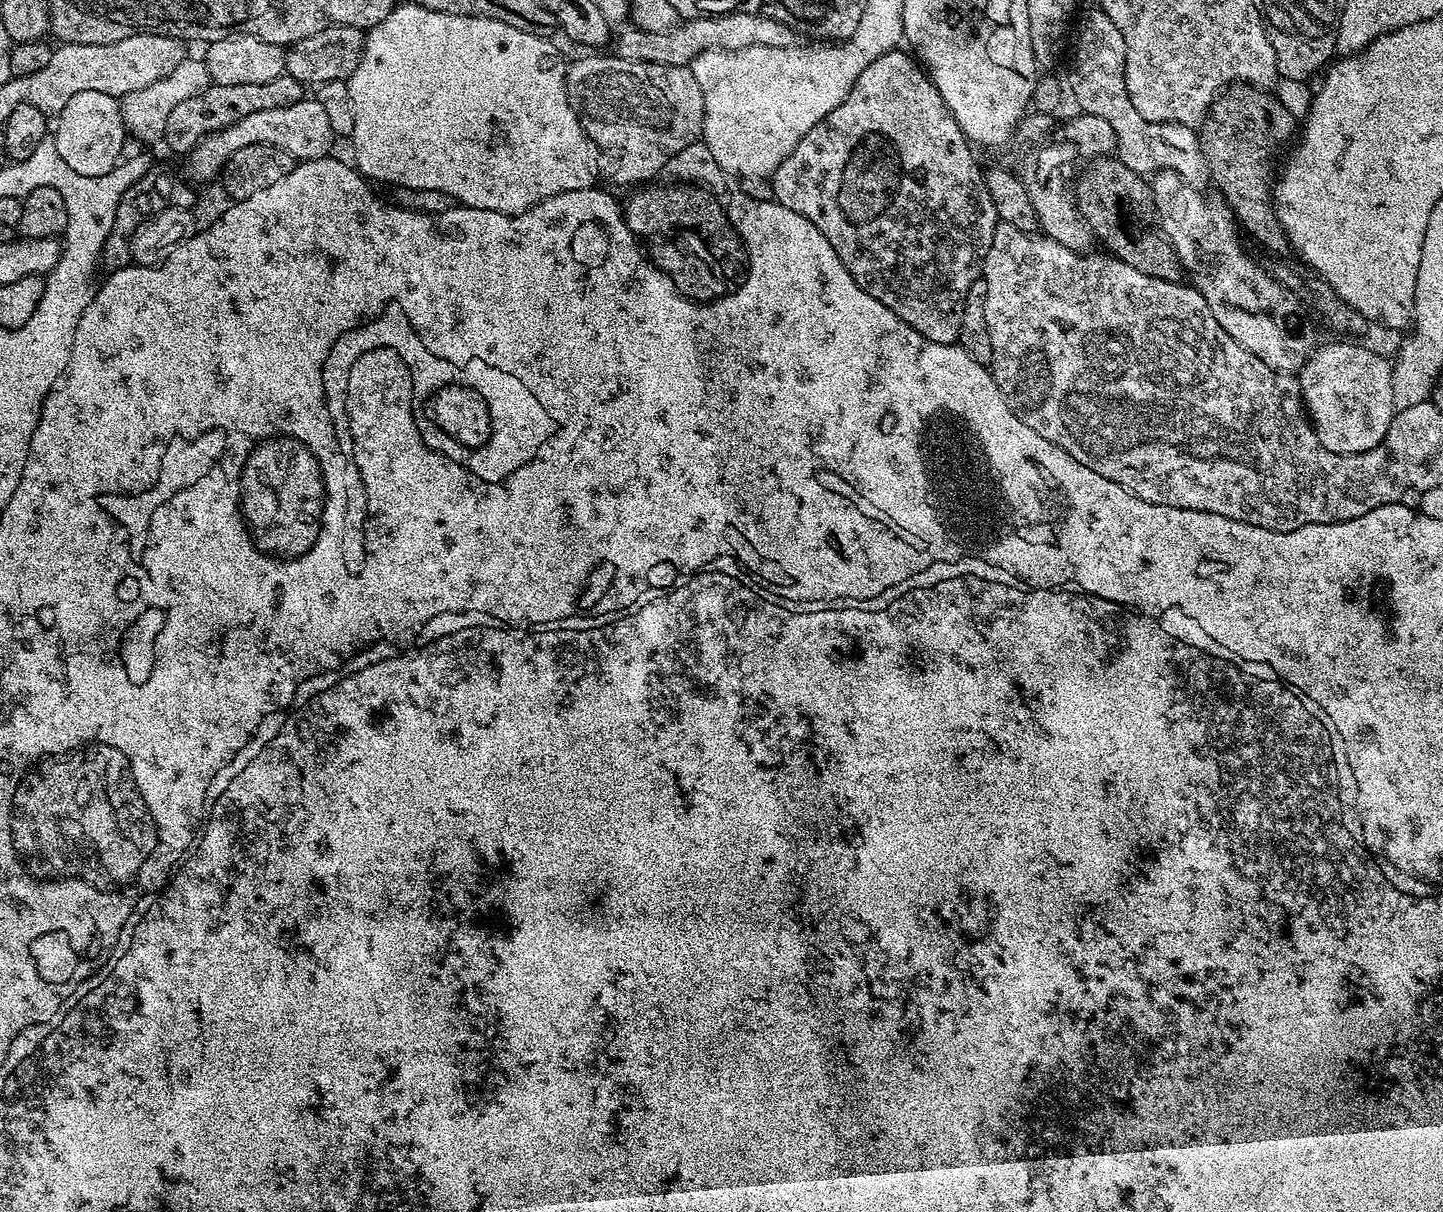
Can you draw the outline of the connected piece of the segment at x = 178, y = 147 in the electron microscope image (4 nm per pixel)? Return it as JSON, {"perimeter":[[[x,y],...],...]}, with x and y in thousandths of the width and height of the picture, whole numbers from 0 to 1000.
{"perimeter":[[[195,62],[190,68],[182,68],[179,71],[154,71],[145,68],[134,81],[129,81],[115,97],[115,107],[112,113],[113,118],[116,118],[119,125],[129,127],[141,112],[154,107],[168,97],[170,94],[179,94],[179,91],[193,91],[195,87],[204,87],[204,84],[211,82],[211,70],[204,64]]]}

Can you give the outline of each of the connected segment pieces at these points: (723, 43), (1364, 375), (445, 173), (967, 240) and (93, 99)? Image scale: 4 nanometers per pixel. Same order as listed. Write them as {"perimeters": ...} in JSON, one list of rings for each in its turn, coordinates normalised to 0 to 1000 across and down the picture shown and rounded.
{"perimeters":[[[[500,10],[490,13],[481,13],[464,22],[455,25],[452,21],[432,21],[426,27],[426,45],[437,51],[448,51],[456,54],[479,54],[484,45],[498,41],[498,43],[511,43],[523,38],[534,40],[550,40],[553,36],[553,27],[551,23],[545,21],[536,15],[531,15],[525,10]]],[[[915,283],[901,304],[900,313],[906,346],[909,347],[913,358],[913,365],[916,365],[919,371],[931,376],[940,376],[958,365],[958,361],[962,357],[967,336],[965,321],[965,300],[959,298],[952,288],[945,287],[942,284]]],[[[291,2],[279,3],[272,7],[264,20],[254,24],[252,40],[249,42],[249,50],[247,52],[245,61],[240,65],[240,80],[245,96],[243,131],[250,145],[261,153],[275,152],[277,155],[283,155],[283,158],[286,160],[292,157],[301,157],[309,160],[317,169],[331,173],[342,173],[351,178],[358,178],[387,158],[411,154],[410,132],[407,130],[409,116],[405,111],[405,105],[394,83],[391,70],[392,50],[388,47],[387,41],[382,36],[383,34],[380,31],[365,28],[365,25],[356,25],[356,21],[351,21],[351,18],[345,18],[342,15],[306,12],[294,6]]],[[[629,42],[615,43],[606,48],[606,51],[603,51],[603,54],[600,54],[600,58],[595,61],[595,68],[589,74],[589,78],[586,78],[586,81],[580,89],[575,91],[575,94],[572,94],[570,101],[565,102],[554,115],[553,120],[550,120],[549,126],[538,138],[534,146],[536,158],[534,161],[538,167],[545,170],[545,173],[556,176],[559,181],[564,183],[564,186],[567,186],[567,190],[570,190],[572,200],[578,203],[578,210],[584,213],[584,219],[586,219],[589,229],[592,229],[592,233],[595,233],[595,236],[597,236],[600,243],[603,243],[608,249],[611,249],[611,252],[622,259],[622,262],[633,272],[636,272],[636,276],[639,276],[644,282],[651,284],[661,284],[665,280],[669,243],[672,243],[672,236],[675,236],[675,233],[680,230],[682,214],[686,206],[686,200],[689,196],[689,190],[692,184],[686,157],[683,157],[683,139],[674,135],[674,129],[671,126],[672,120],[665,119],[666,110],[659,101],[648,102],[646,100],[654,98],[656,100],[658,96],[653,78],[650,78],[650,74],[646,70],[642,59]]],[[[57,74],[57,78],[51,78],[51,81],[49,81],[41,96],[38,97],[37,115],[40,127],[43,127],[43,134],[46,134],[51,144],[73,144],[83,134],[87,125],[87,110],[83,93],[83,83],[68,74]]]]}

